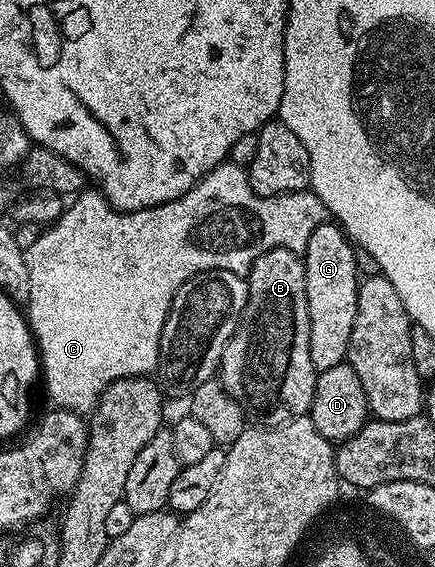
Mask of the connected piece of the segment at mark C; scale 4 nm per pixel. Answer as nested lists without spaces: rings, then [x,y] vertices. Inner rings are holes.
[[[230,161],[213,168],[196,187],[189,189],[189,193],[168,203],[140,211],[118,211],[116,207],[112,207],[111,202],[104,195],[99,194],[98,190],[84,189],[80,191],[64,206],[62,217],[46,229],[40,230],[37,241],[25,252],[29,269],[29,293],[25,304],[25,315],[29,320],[29,326],[37,344],[37,354],[41,360],[41,383],[47,386],[47,395],[55,402],[52,404],[59,409],[75,408],[80,415],[90,416],[95,406],[99,404],[103,390],[110,383],[116,383],[119,379],[136,378],[137,371],[127,367],[127,355],[139,355],[138,374],[143,377],[150,376],[153,371],[153,357],[158,356],[159,353],[161,333],[171,308],[171,302],[177,289],[181,289],[181,285],[185,285],[185,281],[189,281],[202,271],[232,271],[238,275],[246,276],[251,263],[257,261],[257,257],[261,257],[261,253],[269,253],[269,249],[284,247],[290,251],[302,253],[309,245],[309,237],[313,233],[313,229],[317,229],[324,219],[325,208],[314,191],[310,189],[294,191],[273,197],[259,195],[251,188],[251,182],[247,179],[247,171],[242,166]]]

